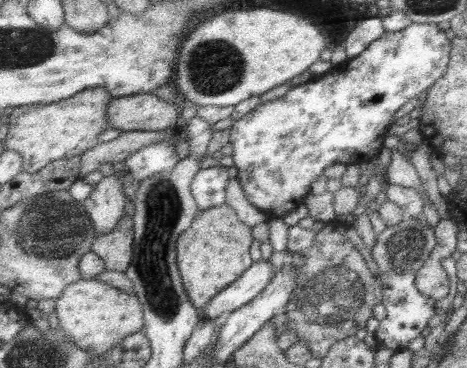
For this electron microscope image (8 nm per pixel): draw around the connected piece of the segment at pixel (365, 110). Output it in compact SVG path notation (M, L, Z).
M412 22L403 30L397 32L384 32L377 40L370 42L367 48L355 58L347 59L344 62L332 66L330 70L321 76L315 76L304 84L291 87L281 98L259 103L253 110L249 110L239 120L233 121L229 133L229 143L231 144L233 167L237 168L237 181L241 184L241 191L246 195L249 204L255 206L260 212L265 212L269 218L283 218L293 211L298 205L303 204L303 200L310 194L311 183L323 173L325 168L341 163L344 165L354 165L356 163L369 162L372 157L378 156L379 149L383 147L383 138L387 135L387 130L392 124L393 115L401 108L409 98L416 97L419 92L430 87L444 72L449 60L449 39L445 33L437 28L436 24L419 24Z

